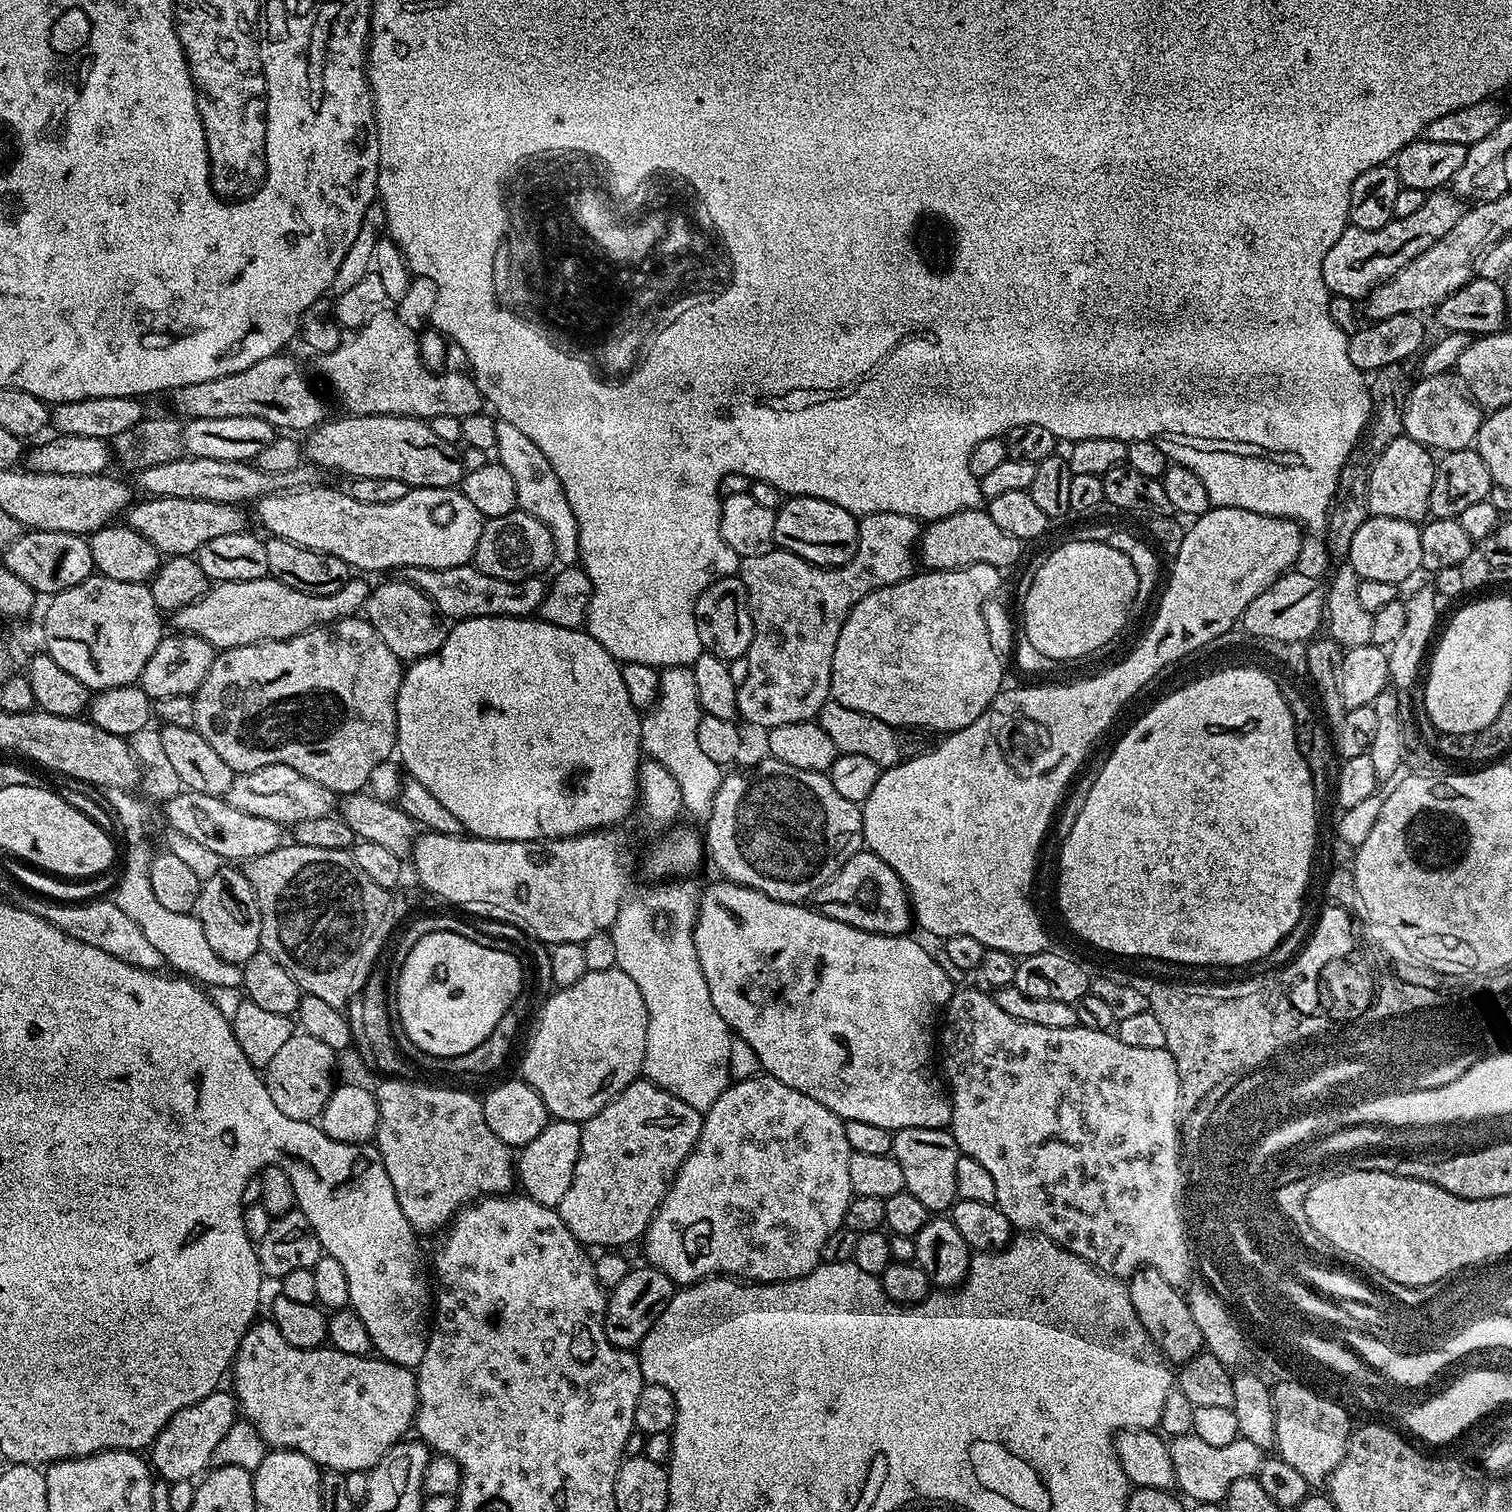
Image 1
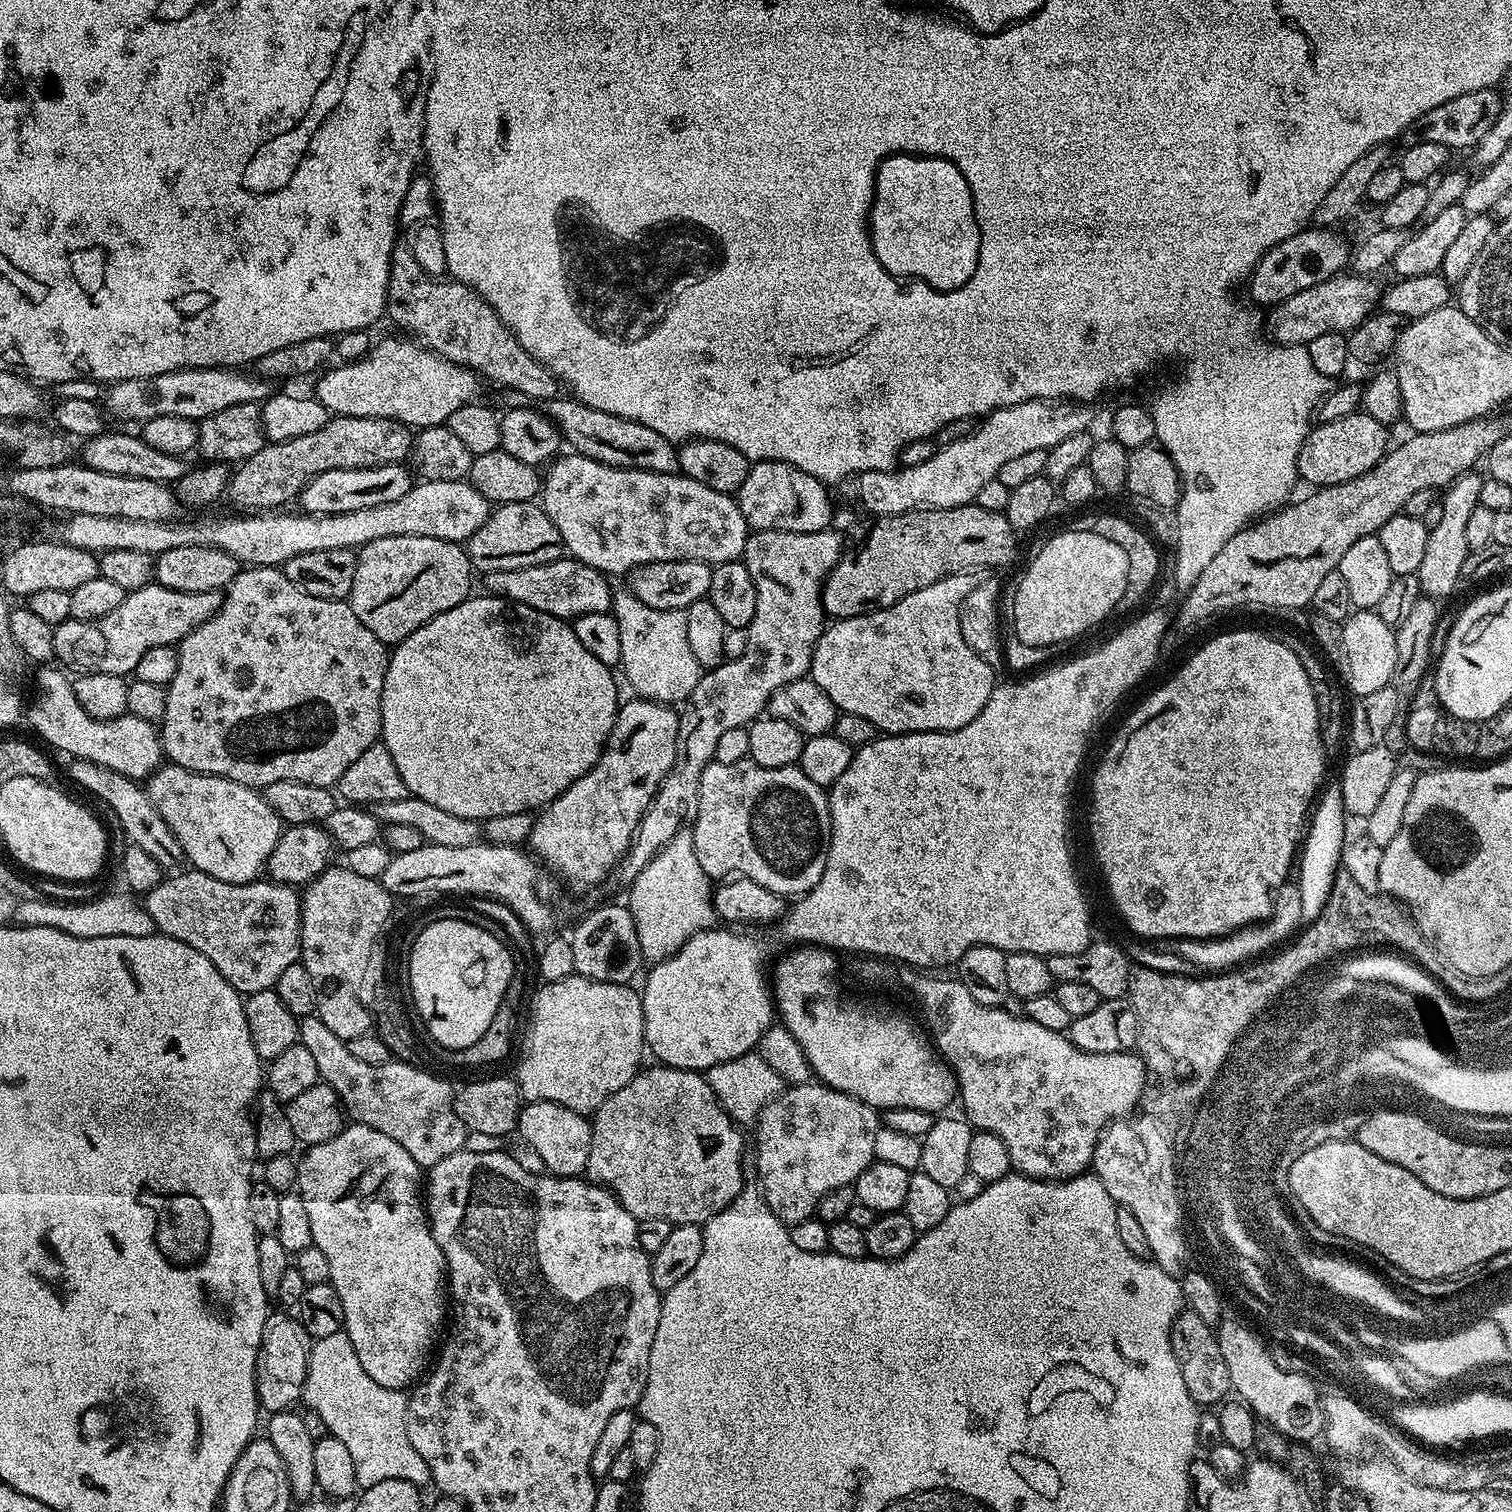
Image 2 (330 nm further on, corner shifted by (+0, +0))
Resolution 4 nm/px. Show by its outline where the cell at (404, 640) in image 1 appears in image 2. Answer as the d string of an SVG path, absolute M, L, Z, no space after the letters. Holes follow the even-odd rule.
M413 536L377 538L356 552L354 586L347 603L352 605L354 614L358 614L358 622L362 622L370 634L374 634L386 646L395 646L438 614L454 610L454 606L468 599L473 591L472 576L474 569L467 551L455 540Z

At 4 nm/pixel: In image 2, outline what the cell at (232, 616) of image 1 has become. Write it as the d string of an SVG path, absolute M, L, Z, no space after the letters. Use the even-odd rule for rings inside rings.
M155 582L125 595L124 601L110 614L97 620L63 620L52 629L55 659L63 667L77 668L76 672L100 673L127 677L135 673L142 654L154 646L179 645L202 622L220 609L224 592L183 592L170 590Z

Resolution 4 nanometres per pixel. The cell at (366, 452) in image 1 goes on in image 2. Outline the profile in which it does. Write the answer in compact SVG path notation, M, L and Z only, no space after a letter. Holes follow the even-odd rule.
M333 415L314 434L265 443L258 454L239 461L240 468L228 477L226 500L236 510L280 510L287 500L295 501L300 491L318 474L330 470L373 468L383 464L398 464L409 459L413 433L407 424L384 418L354 418Z

